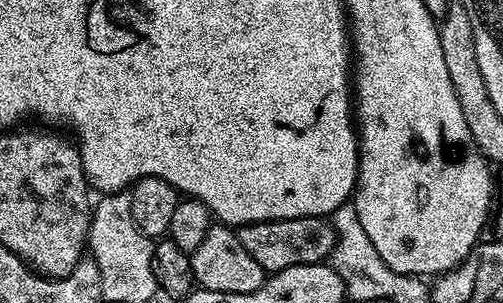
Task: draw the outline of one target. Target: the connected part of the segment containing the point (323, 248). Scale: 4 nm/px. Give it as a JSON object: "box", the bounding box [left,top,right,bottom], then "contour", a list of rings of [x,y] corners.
{"box":[237,216,335,274],"contour":[[[317,216],[245,224],[237,233],[242,246],[267,274],[280,272],[289,266],[322,264],[335,251],[334,227],[326,219]]]}

